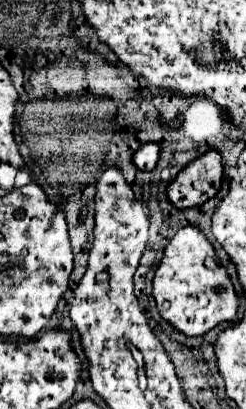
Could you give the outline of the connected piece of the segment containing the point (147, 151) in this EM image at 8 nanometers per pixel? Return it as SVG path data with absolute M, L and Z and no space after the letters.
M147 143L135 151L133 165L141 171L151 171L151 169L155 169L157 159L159 159L159 147L155 143Z

